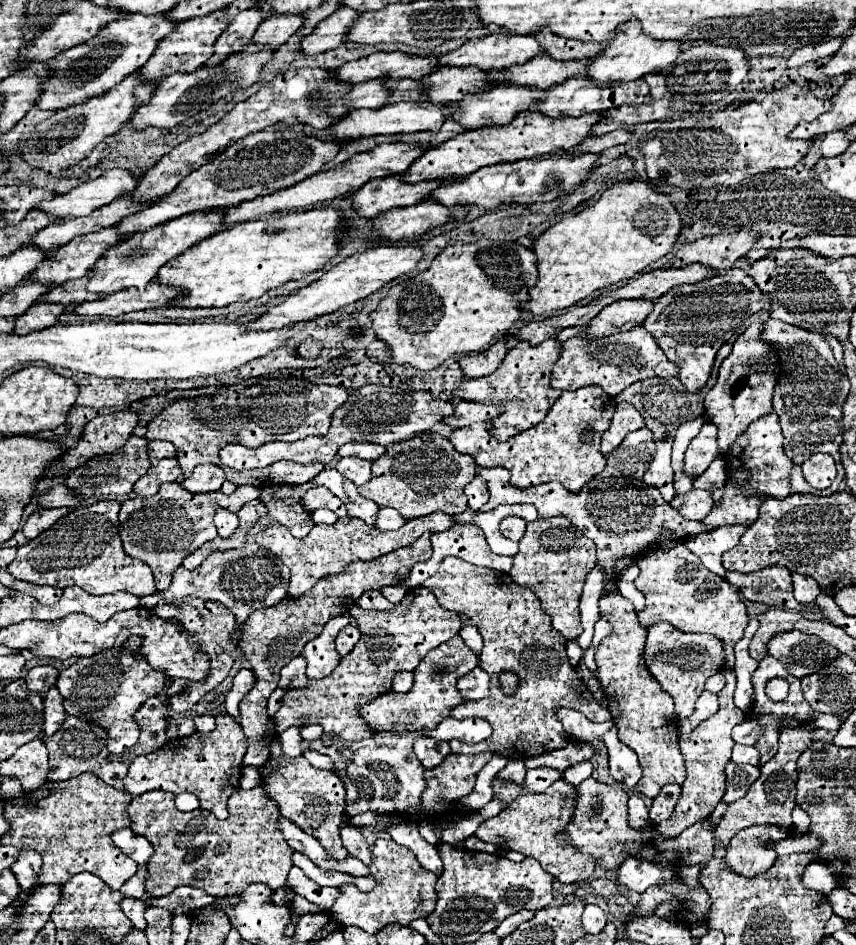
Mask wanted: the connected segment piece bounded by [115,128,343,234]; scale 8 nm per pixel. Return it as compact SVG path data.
M295 128L249 134L247 138L241 138L223 150L223 154L215 154L215 158L211 158L211 162L203 164L199 170L193 170L171 194L159 198L159 202L143 208L139 214L131 214L131 218L123 218L115 230L119 230L119 234L135 234L183 214L211 208L229 208L243 200L253 200L257 196L267 196L281 188L289 188L303 178L321 172L323 166L335 158L341 144L343 142L323 142L315 136L301 134Z

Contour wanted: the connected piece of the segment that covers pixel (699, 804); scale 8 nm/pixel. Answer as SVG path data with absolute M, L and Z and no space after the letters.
M727 670L727 684L725 688L717 694L719 696L719 712L713 714L709 720L705 720L701 726L697 726L691 734L679 738L679 750L685 758L685 768L687 768L687 780L681 784L683 792L681 798L671 814L669 820L659 822L657 830L661 836L673 838L681 834L685 828L705 820L711 816L715 806L721 802L725 794L725 766L731 762L731 750L735 746L733 740L733 728L743 722L745 712L739 710L733 704L733 692L735 692L735 672Z

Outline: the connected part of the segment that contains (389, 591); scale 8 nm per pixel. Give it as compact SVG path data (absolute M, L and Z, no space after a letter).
M397 584L397 586L385 586L385 588L381 590L381 594L383 594L389 602L399 604L399 602L401 602L401 598L407 594L407 588L405 588L403 584Z

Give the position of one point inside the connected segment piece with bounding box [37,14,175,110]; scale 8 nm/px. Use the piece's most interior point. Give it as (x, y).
(123, 46)

